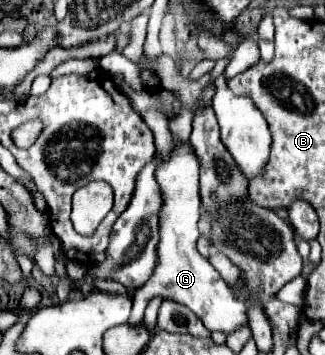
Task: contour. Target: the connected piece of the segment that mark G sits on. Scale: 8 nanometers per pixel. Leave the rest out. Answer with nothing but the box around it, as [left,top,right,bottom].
[129,139,247,329]

